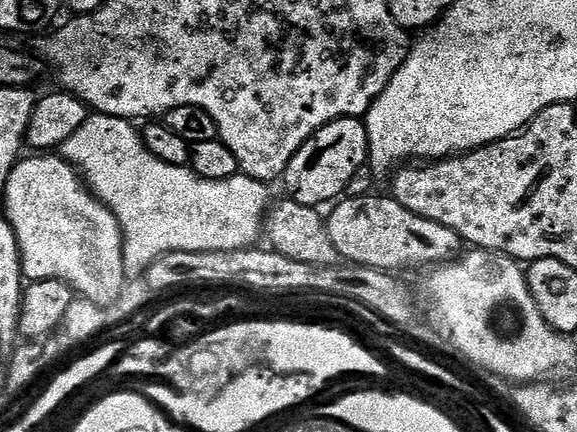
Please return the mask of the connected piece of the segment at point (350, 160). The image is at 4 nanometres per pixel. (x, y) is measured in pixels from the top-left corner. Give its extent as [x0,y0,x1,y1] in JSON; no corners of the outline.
[284,118,368,208]

